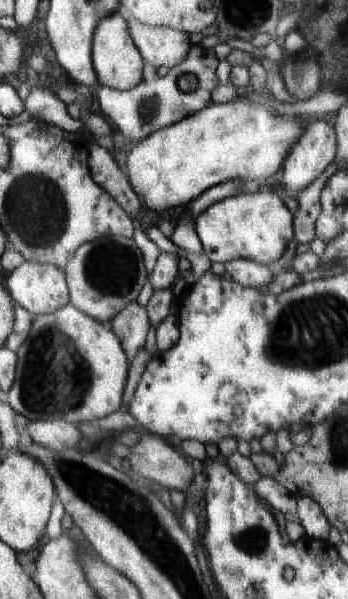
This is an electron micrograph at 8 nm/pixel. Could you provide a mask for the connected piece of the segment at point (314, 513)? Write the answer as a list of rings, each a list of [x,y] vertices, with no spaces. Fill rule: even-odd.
[[[307,496],[298,498],[296,514],[306,535],[319,540],[328,540],[331,524],[317,502]]]

